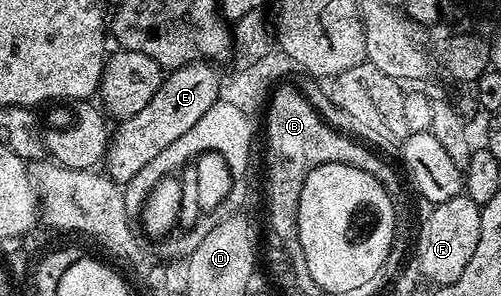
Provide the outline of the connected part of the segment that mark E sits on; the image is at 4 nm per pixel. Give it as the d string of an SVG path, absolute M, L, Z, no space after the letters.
M206 61L186 63L183 67L175 67L163 78L160 89L136 113L136 117L121 120L115 133L109 136L104 156L104 171L117 184L124 185L140 173L143 165L148 165L152 157L157 157L163 149L168 149L172 141L177 141L183 133L188 133L212 105L219 102L218 88L220 76L213 71L211 64Z

